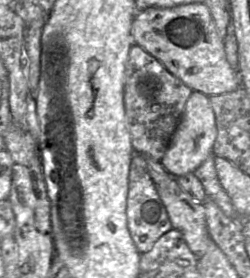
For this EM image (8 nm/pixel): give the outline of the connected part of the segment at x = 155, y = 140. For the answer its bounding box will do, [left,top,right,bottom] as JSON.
[124,44,192,161]

